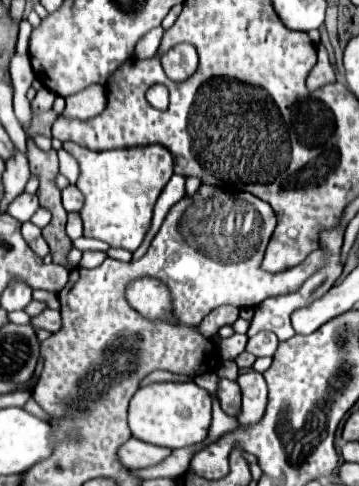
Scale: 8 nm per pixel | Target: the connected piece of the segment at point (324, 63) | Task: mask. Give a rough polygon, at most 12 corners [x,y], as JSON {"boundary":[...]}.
{"boundary":[[323,44],[317,46],[315,68],[306,80],[311,92],[335,82],[335,72]]}

